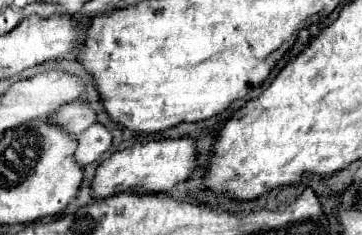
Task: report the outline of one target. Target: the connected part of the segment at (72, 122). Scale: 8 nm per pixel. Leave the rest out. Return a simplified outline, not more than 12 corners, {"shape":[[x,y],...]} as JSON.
{"shape":[[83,100],[63,106],[51,118],[73,134],[97,122]]}

